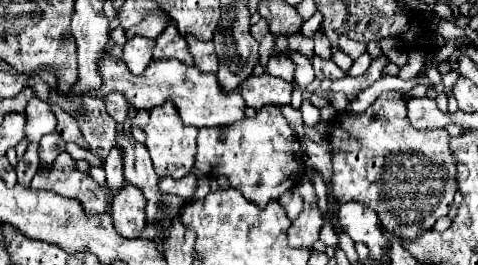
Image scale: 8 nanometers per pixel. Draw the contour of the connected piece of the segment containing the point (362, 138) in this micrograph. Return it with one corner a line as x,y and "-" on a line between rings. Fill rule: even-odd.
383,92
365,112
361,114
353,114
353,112
341,112
337,114
337,118
333,118
331,122
327,122
327,142
331,144
331,160
333,160
333,176
331,176
331,188
333,188
333,196
337,200
337,204
345,204
349,200
361,202
369,208
373,208
379,214
379,220
383,224
383,228
391,234
423,234
427,232
437,218
447,216
453,204
453,196
457,192
457,162
453,162
453,150
449,148
449,134
445,134
445,130
417,130
411,126
409,118
407,118
407,104
401,92

